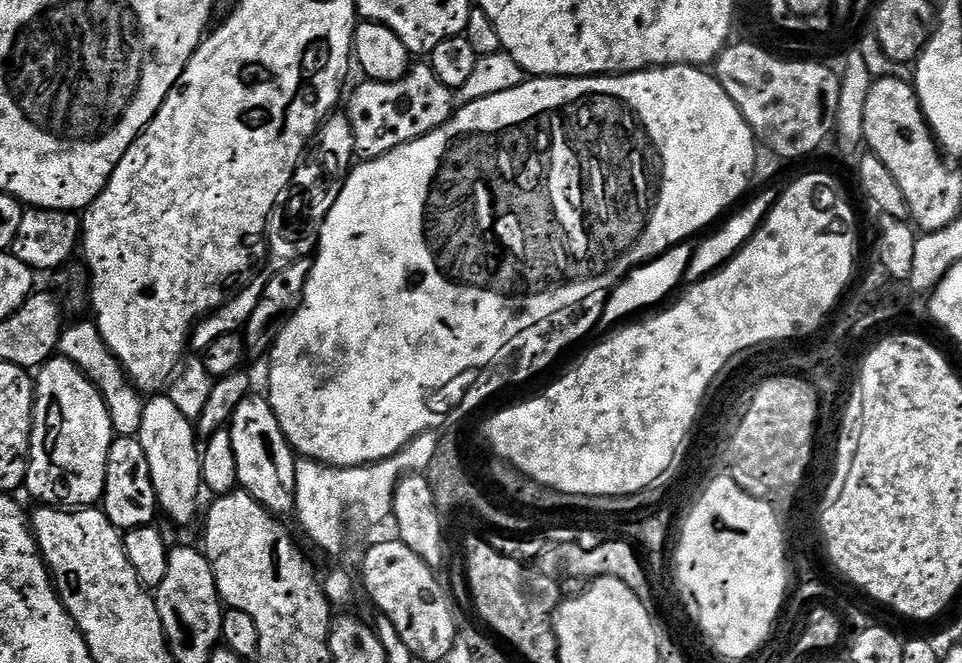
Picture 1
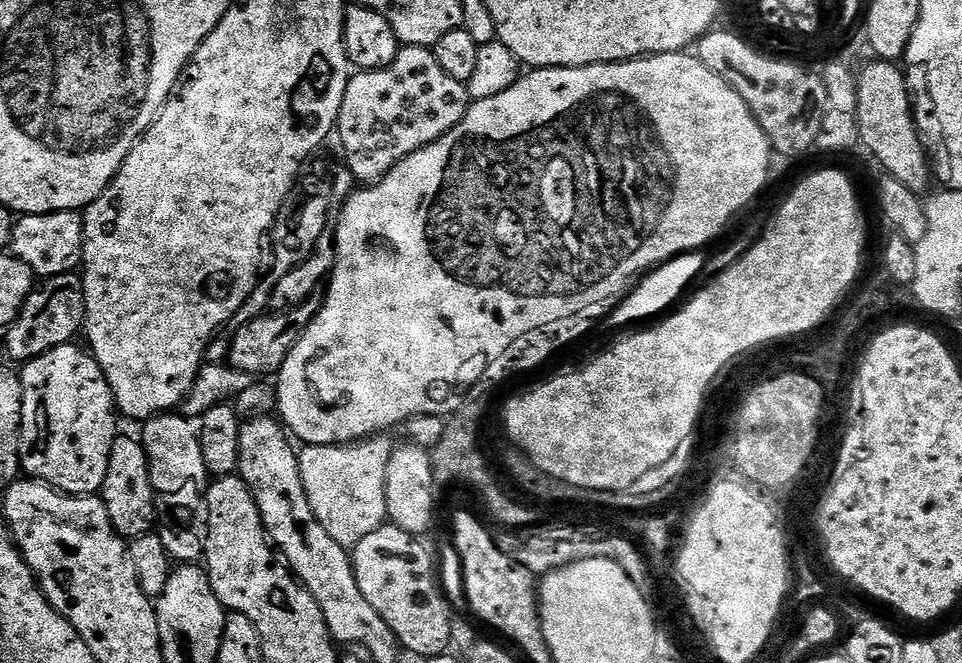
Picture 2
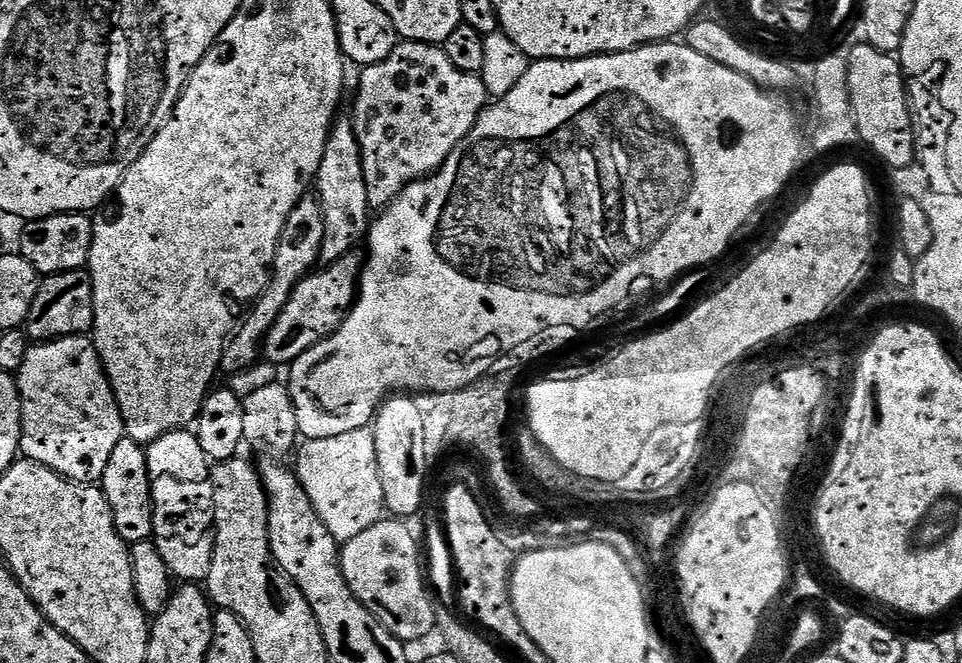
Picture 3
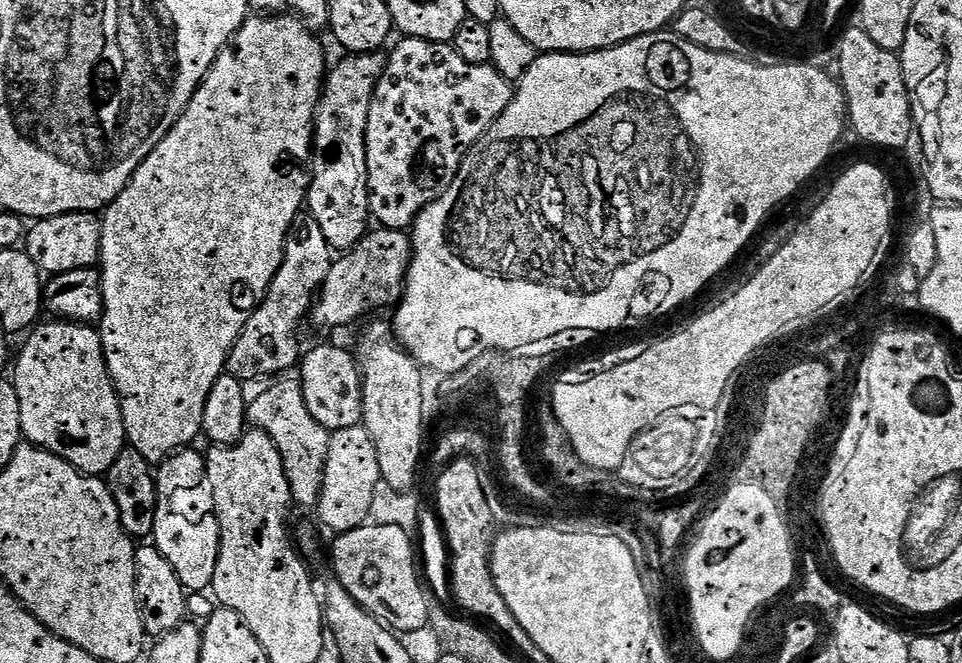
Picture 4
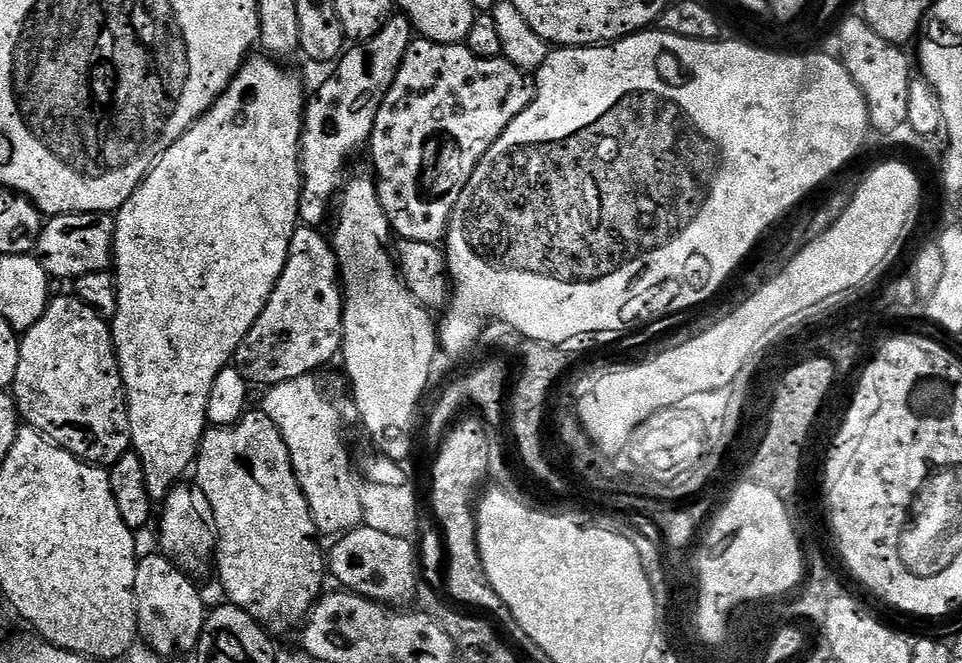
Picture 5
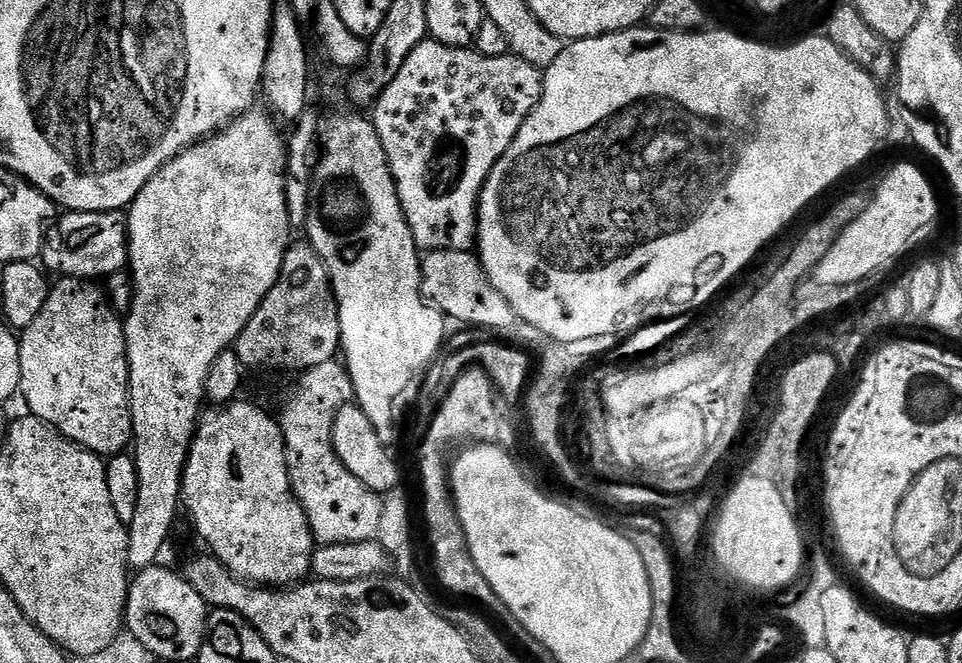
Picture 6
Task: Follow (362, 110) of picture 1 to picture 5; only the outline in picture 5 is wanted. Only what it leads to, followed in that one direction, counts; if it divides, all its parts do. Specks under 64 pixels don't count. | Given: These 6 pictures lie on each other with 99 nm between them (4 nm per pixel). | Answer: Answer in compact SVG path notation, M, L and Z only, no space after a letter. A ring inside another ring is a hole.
M423 38L413 39L412 45L406 50L406 54L402 58L402 66L398 70L390 90L382 98L382 106L378 106L378 118L374 118L374 130L367 142L367 147L372 148L372 168L376 171L374 179L376 181L378 202L388 219L389 229L395 235L397 232L397 237L400 240L413 240L414 242L426 242L434 245L441 243L446 232L448 216L456 205L460 192L466 186L470 174L476 169L478 162L486 154L486 150L490 150L490 146L494 146L494 142L500 137L502 130L506 130L506 126L510 126L510 122L514 122L514 118L518 118L518 114L522 114L522 110L526 110L526 106L530 106L533 91L533 81L529 79L525 72L515 68L509 60L478 58L474 54L470 54L470 50L463 43L439 44L433 40Z

